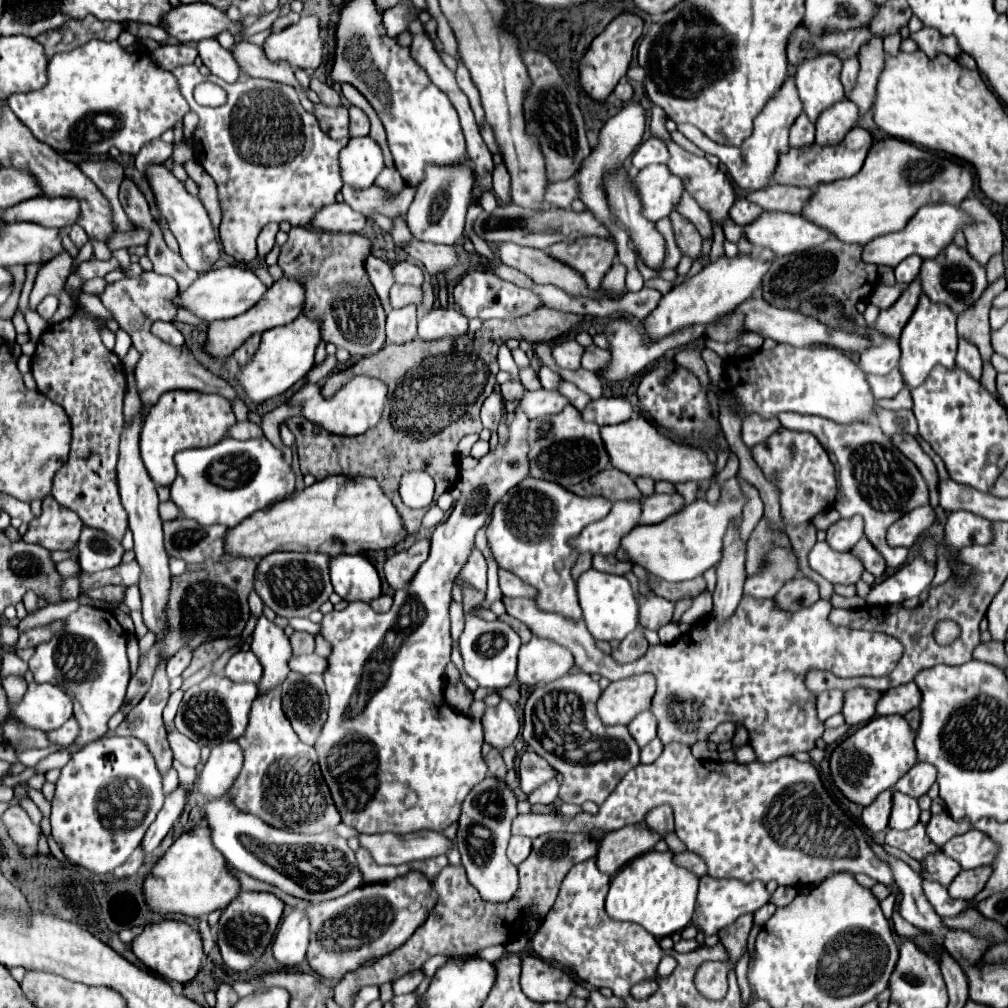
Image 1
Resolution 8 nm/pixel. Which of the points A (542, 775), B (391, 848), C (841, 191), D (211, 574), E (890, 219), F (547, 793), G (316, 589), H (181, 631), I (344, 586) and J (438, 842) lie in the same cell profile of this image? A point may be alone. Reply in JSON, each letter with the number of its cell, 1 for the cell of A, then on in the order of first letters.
{"A":1,"B":2,"C":3,"D":4,"E":3,"F":5,"G":6,"H":4,"I":7,"J":2}

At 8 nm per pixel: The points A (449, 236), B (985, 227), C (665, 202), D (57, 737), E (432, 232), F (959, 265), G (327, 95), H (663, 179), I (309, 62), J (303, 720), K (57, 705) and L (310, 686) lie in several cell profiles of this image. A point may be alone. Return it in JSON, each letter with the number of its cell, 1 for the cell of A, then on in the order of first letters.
{"A":1,"B":2,"C":3,"D":4,"E":1,"F":5,"G":6,"H":3,"I":7,"J":8,"K":9,"L":8}

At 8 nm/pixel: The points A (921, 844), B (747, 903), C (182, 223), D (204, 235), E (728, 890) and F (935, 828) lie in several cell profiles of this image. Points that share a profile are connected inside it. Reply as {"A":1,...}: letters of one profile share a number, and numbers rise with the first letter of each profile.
{"A":1,"B":2,"C":3,"D":3,"E":2,"F":4}

